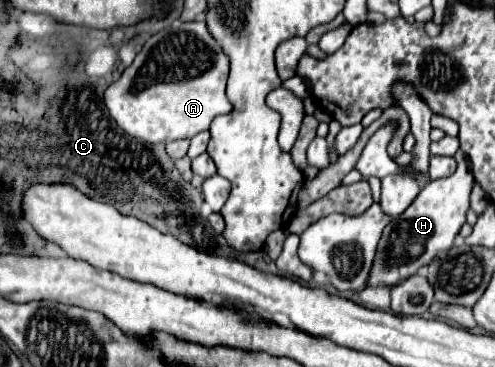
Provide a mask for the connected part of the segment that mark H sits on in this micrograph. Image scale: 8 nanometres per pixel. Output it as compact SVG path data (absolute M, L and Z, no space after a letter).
M459 149L455 153L457 171L451 177L431 181L421 189L417 199L401 213L401 217L393 219L385 229L377 245L377 255L367 279L369 287L385 285L395 287L401 281L409 279L419 271L419 267L429 265L441 251L451 249L453 239L457 237L461 225L465 223L465 213L469 209L469 193L473 185L473 175L467 163L465 153Z

